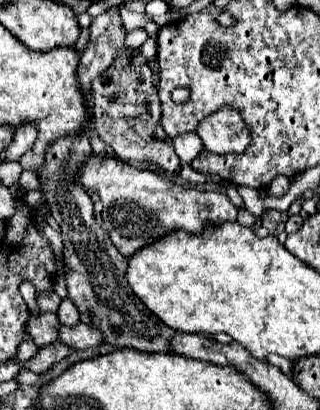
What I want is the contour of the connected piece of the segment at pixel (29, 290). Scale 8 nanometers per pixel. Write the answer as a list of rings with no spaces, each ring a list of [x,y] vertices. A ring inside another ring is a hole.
[[[23,281],[21,285],[19,285],[19,291],[21,291],[21,295],[23,295],[23,299],[25,299],[25,303],[29,305],[29,309],[31,309],[31,313],[39,313],[39,309],[37,309],[37,303],[35,303],[35,287],[33,287],[33,283],[31,281]]]

